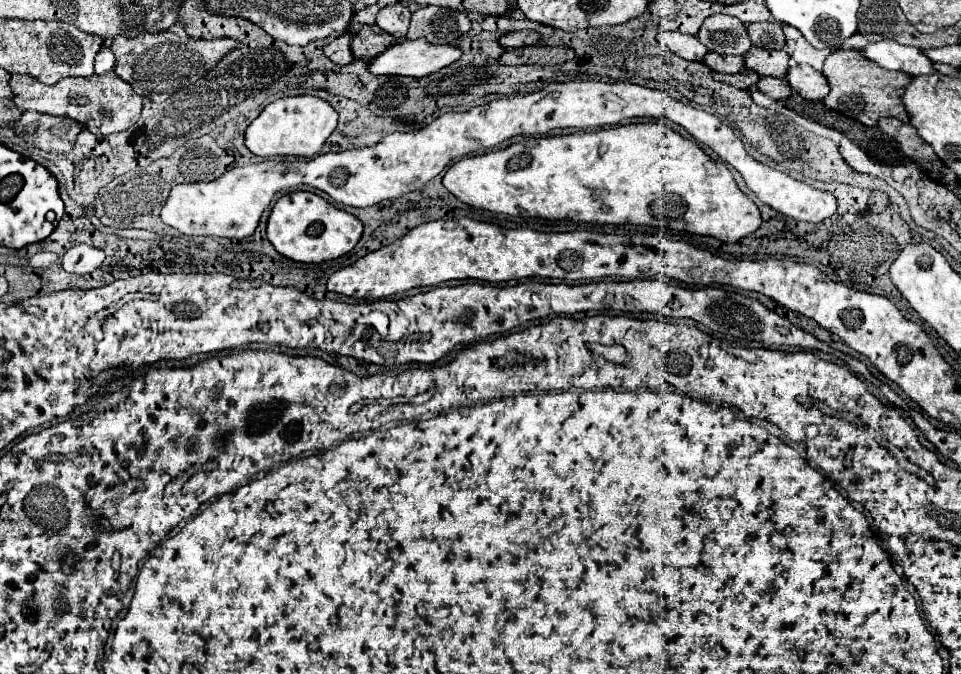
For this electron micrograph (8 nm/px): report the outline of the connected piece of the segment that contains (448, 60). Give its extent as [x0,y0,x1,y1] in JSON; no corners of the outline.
[370,40,462,78]

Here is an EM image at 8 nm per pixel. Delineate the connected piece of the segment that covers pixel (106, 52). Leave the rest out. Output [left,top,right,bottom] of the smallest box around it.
[94,48,114,74]

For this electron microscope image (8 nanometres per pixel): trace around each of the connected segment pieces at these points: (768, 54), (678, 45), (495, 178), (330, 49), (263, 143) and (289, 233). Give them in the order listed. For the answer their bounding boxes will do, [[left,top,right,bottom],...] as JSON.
[[746,46,790,78],[658,32,708,62],[442,122,762,242],[324,32,354,64],[246,96,338,156],[268,192,362,262]]

